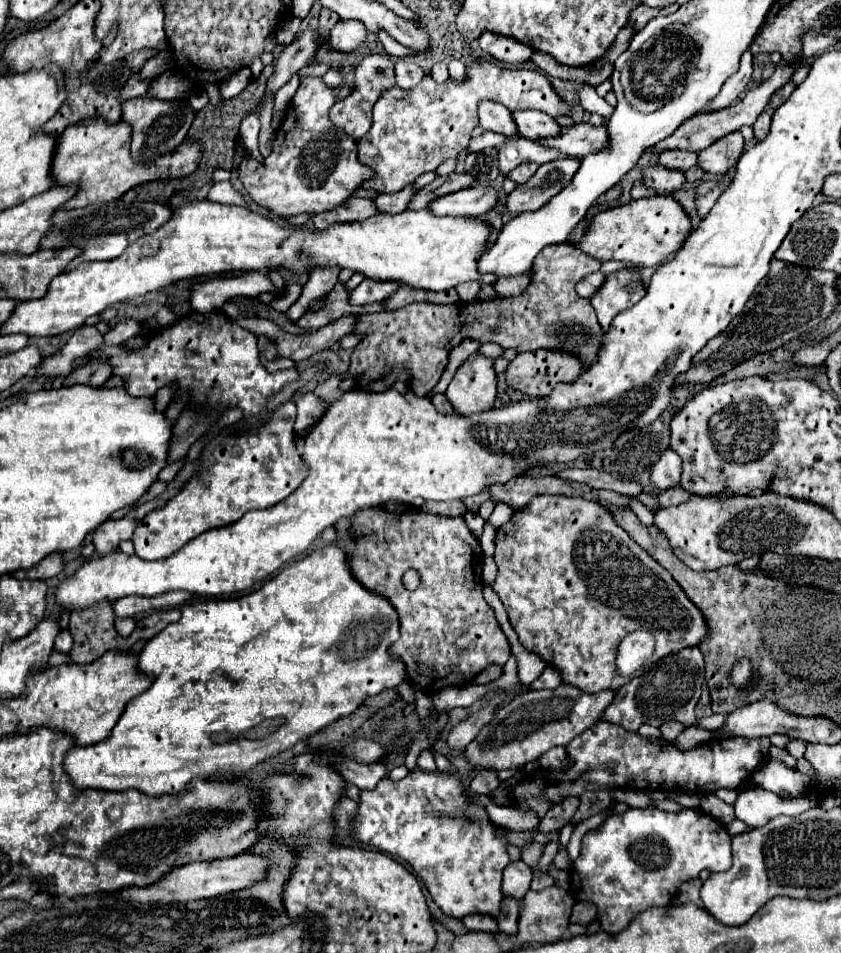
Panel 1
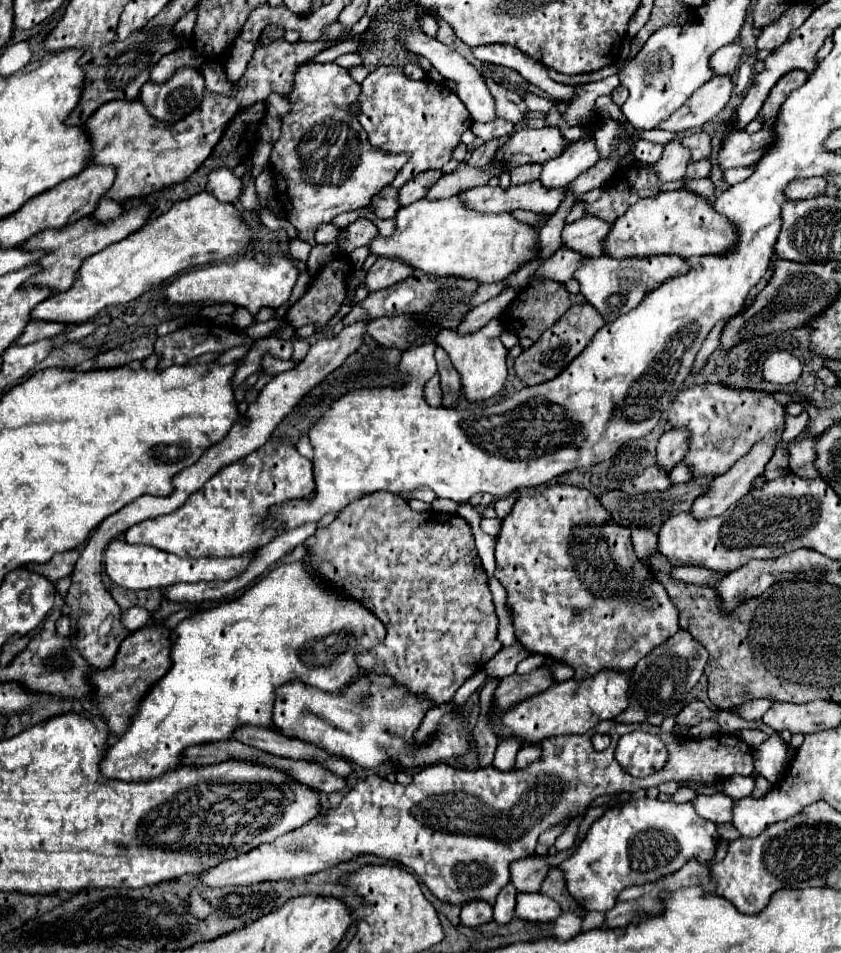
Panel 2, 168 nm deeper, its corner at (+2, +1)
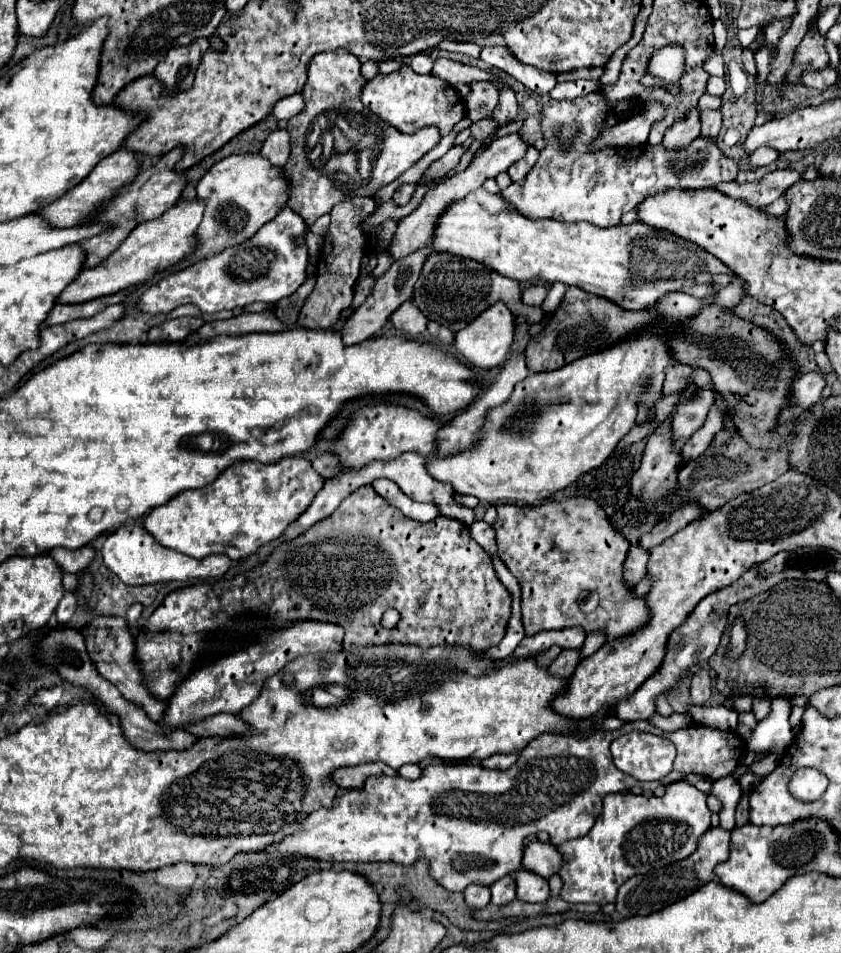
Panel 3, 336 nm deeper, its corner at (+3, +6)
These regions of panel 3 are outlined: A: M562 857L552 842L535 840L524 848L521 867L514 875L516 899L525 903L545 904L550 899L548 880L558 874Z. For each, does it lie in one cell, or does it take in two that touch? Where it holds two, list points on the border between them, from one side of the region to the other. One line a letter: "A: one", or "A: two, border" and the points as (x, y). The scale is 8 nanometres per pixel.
A: two, border (520, 867), (532, 871), (547, 880)

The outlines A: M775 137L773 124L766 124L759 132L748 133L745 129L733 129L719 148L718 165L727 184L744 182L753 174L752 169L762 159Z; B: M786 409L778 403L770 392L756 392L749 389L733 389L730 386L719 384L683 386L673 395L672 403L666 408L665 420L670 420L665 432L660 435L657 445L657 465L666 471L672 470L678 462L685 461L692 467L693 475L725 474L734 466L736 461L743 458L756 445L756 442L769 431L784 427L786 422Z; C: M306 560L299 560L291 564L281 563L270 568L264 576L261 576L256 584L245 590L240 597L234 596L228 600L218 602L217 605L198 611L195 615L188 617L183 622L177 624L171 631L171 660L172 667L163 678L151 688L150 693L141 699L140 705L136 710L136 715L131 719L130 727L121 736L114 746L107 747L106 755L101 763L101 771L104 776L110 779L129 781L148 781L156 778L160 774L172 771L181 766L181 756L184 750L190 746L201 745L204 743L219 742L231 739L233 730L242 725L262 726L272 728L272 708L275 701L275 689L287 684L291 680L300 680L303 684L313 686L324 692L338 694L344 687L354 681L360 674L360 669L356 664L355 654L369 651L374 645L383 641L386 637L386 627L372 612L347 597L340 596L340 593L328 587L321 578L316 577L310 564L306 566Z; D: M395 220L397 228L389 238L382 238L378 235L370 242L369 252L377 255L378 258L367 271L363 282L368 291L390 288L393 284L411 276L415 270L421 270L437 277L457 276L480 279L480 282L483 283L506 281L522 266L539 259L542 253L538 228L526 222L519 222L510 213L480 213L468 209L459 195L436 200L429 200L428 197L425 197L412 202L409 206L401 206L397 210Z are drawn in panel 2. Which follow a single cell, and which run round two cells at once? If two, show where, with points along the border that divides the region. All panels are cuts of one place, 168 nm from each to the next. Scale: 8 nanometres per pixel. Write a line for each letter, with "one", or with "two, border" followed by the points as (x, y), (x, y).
A: two, border (751, 168), (749, 166), (739, 166), (728, 168), (724, 171)
B: two, border (670, 427), (684, 426), (688, 431), (688, 449), (683, 460)
C: one
D: two, border (378, 257), (397, 257), (409, 263), (415, 269)

